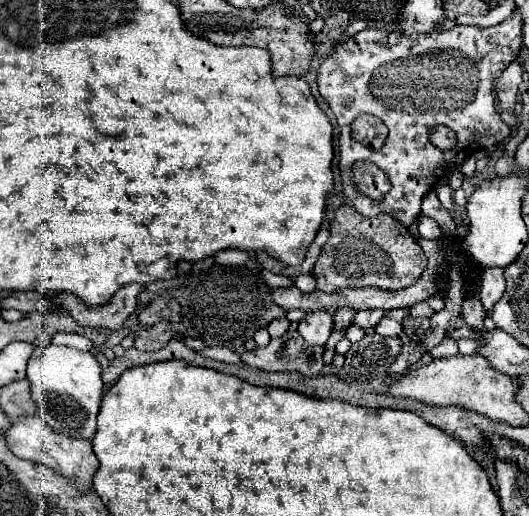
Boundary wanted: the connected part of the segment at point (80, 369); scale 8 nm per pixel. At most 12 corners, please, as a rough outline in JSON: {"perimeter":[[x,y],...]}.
{"perimeter":[[35,349],[27,365],[51,429],[95,435],[103,383],[93,353]]}

